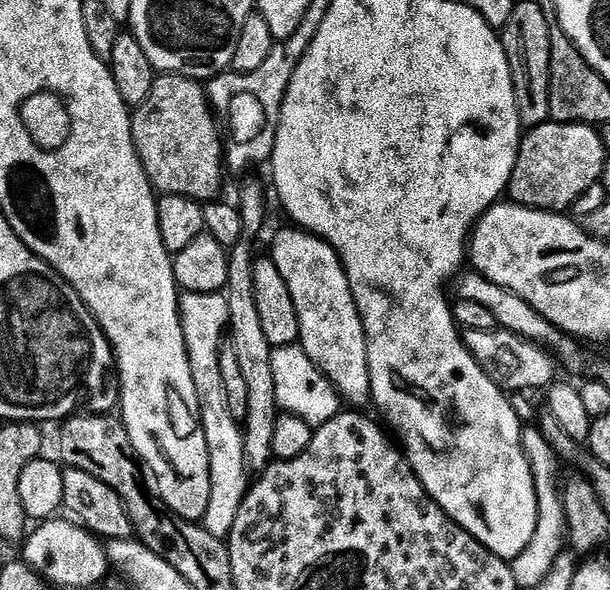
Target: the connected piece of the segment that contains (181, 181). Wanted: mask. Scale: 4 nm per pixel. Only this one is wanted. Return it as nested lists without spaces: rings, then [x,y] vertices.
[[[160,73],[150,89],[150,97],[131,112],[132,136],[138,157],[148,174],[148,180],[160,195],[177,195],[197,201],[216,201],[221,198],[220,186],[226,176],[224,148],[225,136],[222,134],[218,116],[208,99],[208,88],[201,80],[191,79],[186,73]]]

